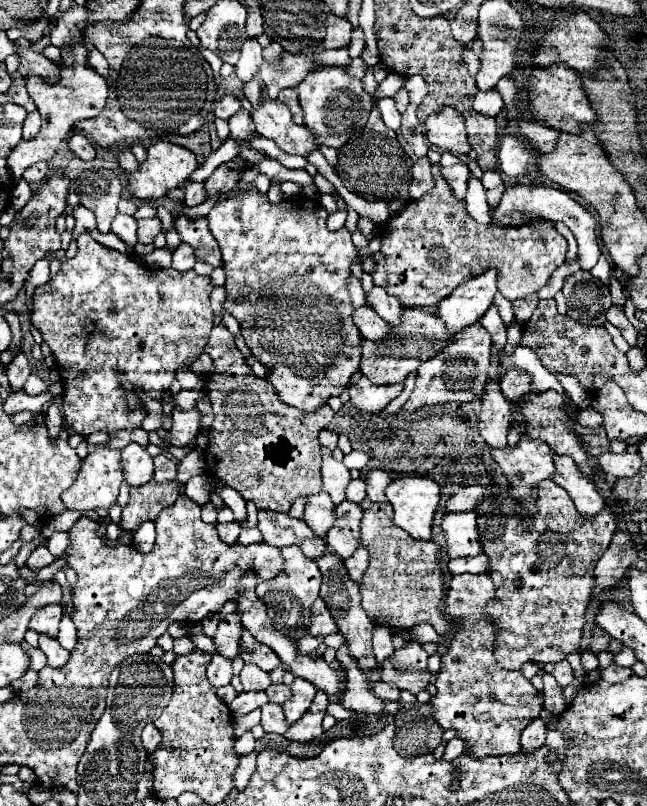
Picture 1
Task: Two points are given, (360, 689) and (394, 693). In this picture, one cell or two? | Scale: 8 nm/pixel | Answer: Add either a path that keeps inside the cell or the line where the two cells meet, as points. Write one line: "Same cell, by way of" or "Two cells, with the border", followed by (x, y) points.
Two cells, with the border (371, 684), (372, 692), (374, 693), (374, 695), (380, 697), (383, 701), (386, 702)

